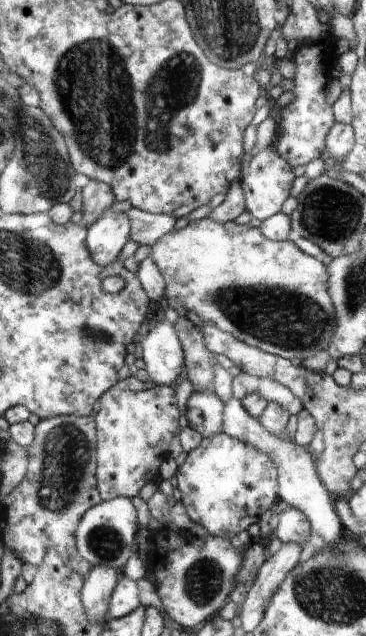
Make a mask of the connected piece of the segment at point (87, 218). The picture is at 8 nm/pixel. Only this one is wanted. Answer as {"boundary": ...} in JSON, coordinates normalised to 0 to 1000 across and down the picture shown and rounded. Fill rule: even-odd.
{"boundary":[[[246,281],[219,299],[224,308],[221,335],[230,341],[227,352],[238,355],[251,344],[273,344],[284,330],[317,318],[303,292],[276,285]]]}

